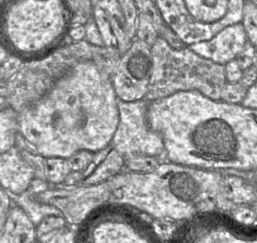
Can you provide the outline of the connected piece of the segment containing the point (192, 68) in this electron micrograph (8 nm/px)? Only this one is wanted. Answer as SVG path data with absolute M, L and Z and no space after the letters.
M158 37L150 49L152 74L144 98L146 101L153 102L178 91L191 90L199 91L213 101L222 100L222 91L227 83L225 66L197 55L188 47L179 50L174 49L162 37Z

